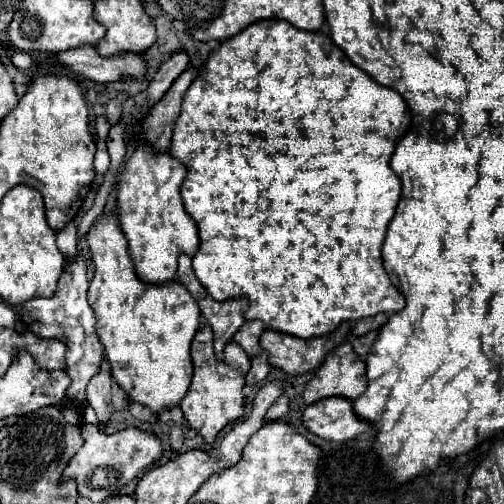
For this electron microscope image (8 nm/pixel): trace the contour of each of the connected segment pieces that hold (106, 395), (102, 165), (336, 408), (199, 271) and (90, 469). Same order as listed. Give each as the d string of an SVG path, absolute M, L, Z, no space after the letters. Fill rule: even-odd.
M101 368L101 372L97 376L93 376L93 380L87 386L87 402L95 410L99 426L105 426L111 420L111 414L113 414L111 384L113 384L111 372Z
M99 140L97 142L97 154L95 154L95 170L97 170L97 176L103 176L109 168L109 154L107 154L107 146L105 146L105 140Z
M325 398L307 406L303 424L311 434L331 442L351 440L371 430L371 424L359 420L353 412L353 402L345 398Z
M263 20L251 24L241 34L225 40L217 50L213 50L201 68L201 74L185 92L169 148L169 154L187 168L187 176L181 186L181 197L185 212L199 226L201 240L199 252L193 256L193 270L209 296L219 302L247 298L249 310L245 312L245 320L261 320L269 330L293 334L299 338L325 336L333 332L341 322L353 322L359 318L375 316L379 312L399 312L405 306L405 298L391 284L383 268L381 246L401 198L401 182L389 168L389 156L401 138L401 132L405 132L405 128L411 124L407 114L409 108L405 100L401 100L401 94L377 84L369 74L351 64L351 60L341 52L341 48L331 42L329 36L321 32L297 30L285 20ZM361 204L365 204L365 272L373 272L373 284L369 284L369 276L365 276L365 304L361 304L361 276L357 276L357 272L361 272L361 248L357 248L357 244L361 244L361 224L357 224L357 220L361 220L361 216L357 216L357 212L361 212Z
M83 424L81 426L83 446L77 450L77 454L69 460L63 478L77 482L77 492L91 502L103 502L109 496L117 494L125 484L129 484L139 472L143 472L147 466L151 466L155 460L161 458L163 446L161 440L155 438L149 432L141 432L137 428L127 428L117 434L105 434L95 424Z

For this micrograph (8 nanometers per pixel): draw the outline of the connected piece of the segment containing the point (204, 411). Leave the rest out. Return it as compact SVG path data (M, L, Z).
M205 326L197 332L193 344L191 344L191 356L193 356L193 382L189 386L187 396L181 402L181 410L189 422L189 426L199 432L205 442L213 444L217 434L237 418L245 414L245 398L243 398L243 386L245 386L245 374L251 368L251 358L245 354L245 350L239 344L229 342L225 346L225 362L217 362L211 346L211 328Z

